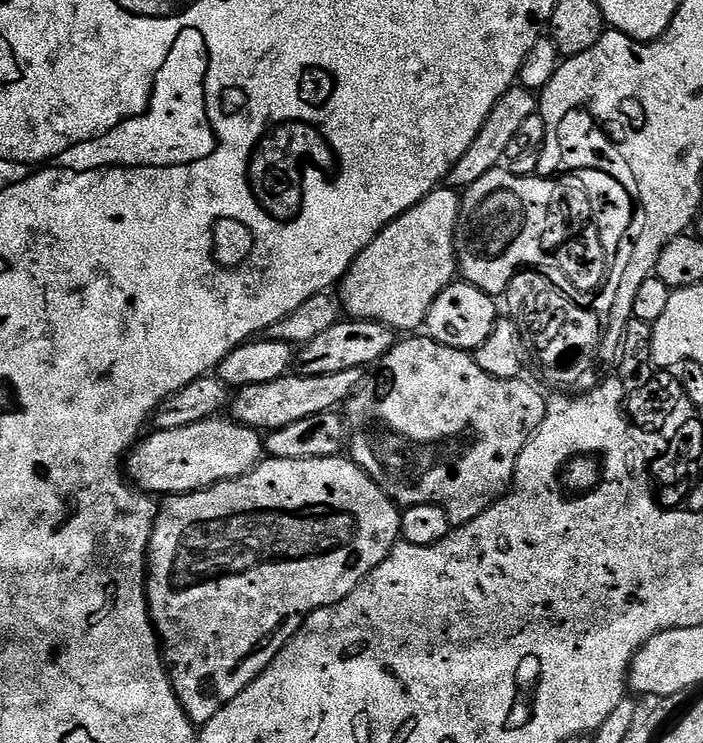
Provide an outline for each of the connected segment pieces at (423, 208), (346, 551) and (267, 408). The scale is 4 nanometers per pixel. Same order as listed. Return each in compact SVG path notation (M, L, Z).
M436 188L422 202L394 218L358 254L338 285L339 303L351 319L373 320L400 334L423 329L434 298L458 276L456 223L460 217L460 197L457 189Z
M347 455L330 458L306 458L305 460L261 459L260 463L245 476L233 480L223 480L209 488L197 492L186 492L182 496L167 497L159 505L156 513L156 525L148 547L148 612L152 616L152 625L160 637L160 646L164 654L164 663L168 665L168 677L172 680L182 702L182 710L193 724L203 726L222 710L266 670L266 666L286 646L286 642L306 622L314 610L334 606L349 596L360 583L372 573L390 554L390 550L401 539L401 509L391 500Z
M358 368L342 370L338 374L289 374L274 378L274 382L261 382L258 386L239 389L231 397L230 416L236 423L245 424L247 428L263 430L265 433L273 432L282 426L291 426L302 418L314 418L314 414L339 409L365 379L365 373Z

